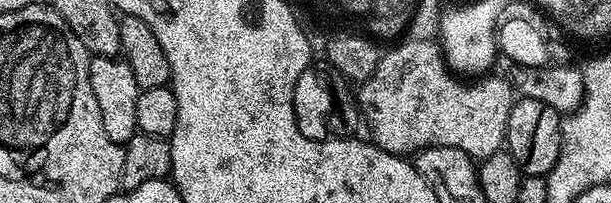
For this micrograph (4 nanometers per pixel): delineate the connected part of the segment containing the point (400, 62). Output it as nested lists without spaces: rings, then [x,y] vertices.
[[[411,38],[402,42],[380,53],[373,76],[357,90],[362,121],[371,129],[370,141],[400,156],[427,146],[456,146],[471,158],[482,160],[504,149],[513,101],[510,81],[492,76],[468,80],[448,66],[438,41]]]

